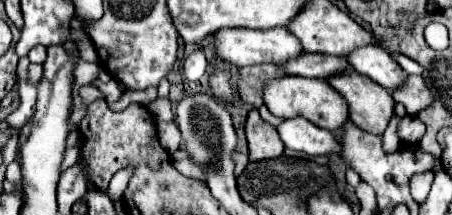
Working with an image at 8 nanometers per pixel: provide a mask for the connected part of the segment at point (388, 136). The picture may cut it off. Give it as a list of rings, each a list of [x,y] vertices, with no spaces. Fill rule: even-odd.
[[[393,116],[393,120],[389,122],[387,130],[383,132],[383,148],[385,148],[385,152],[395,152],[395,150],[401,148],[401,140],[399,140],[399,136],[397,136],[399,120],[401,120],[399,116]]]

